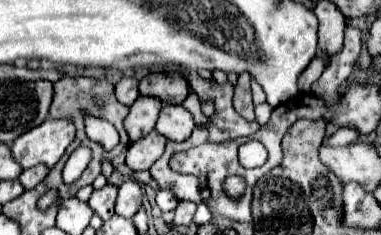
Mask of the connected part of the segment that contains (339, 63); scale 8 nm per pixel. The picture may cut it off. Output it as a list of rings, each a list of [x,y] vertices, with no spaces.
[[[346,26],[344,30],[344,48],[342,52],[330,56],[330,64],[326,66],[324,74],[312,86],[312,92],[320,92],[326,104],[334,104],[340,98],[340,86],[348,80],[358,56],[360,56],[360,30],[354,26]]]

